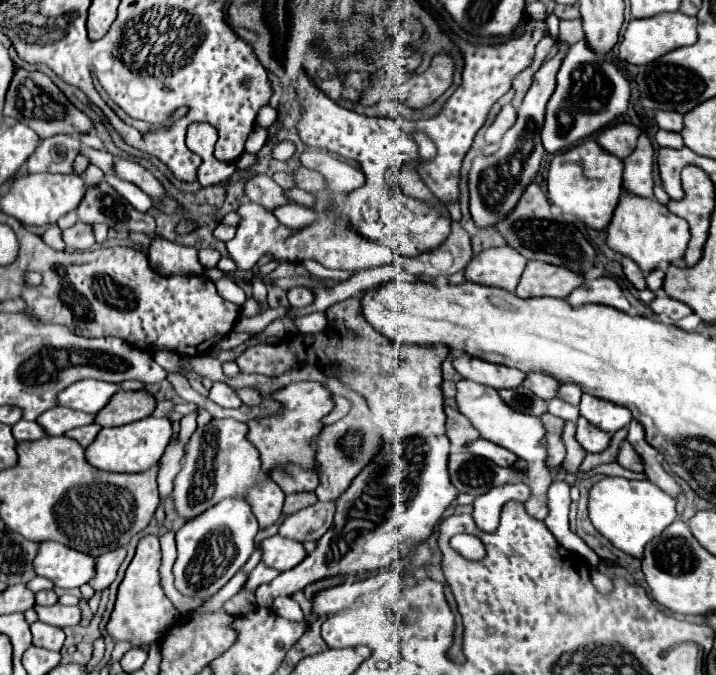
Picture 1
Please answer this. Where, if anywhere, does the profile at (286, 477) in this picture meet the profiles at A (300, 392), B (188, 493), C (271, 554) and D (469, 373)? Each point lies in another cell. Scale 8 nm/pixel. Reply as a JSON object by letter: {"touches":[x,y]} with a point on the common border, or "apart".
{"A":{"touches":[291,464]},"B":{"touches":[277,485]},"C":"apart","D":"apart"}

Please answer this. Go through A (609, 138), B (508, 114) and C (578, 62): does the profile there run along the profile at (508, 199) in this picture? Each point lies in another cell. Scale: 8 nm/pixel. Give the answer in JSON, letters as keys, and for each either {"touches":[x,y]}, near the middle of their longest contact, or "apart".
{"A":"apart","B":{"touches":[510,127]},"C":{"touches":[549,100]}}

